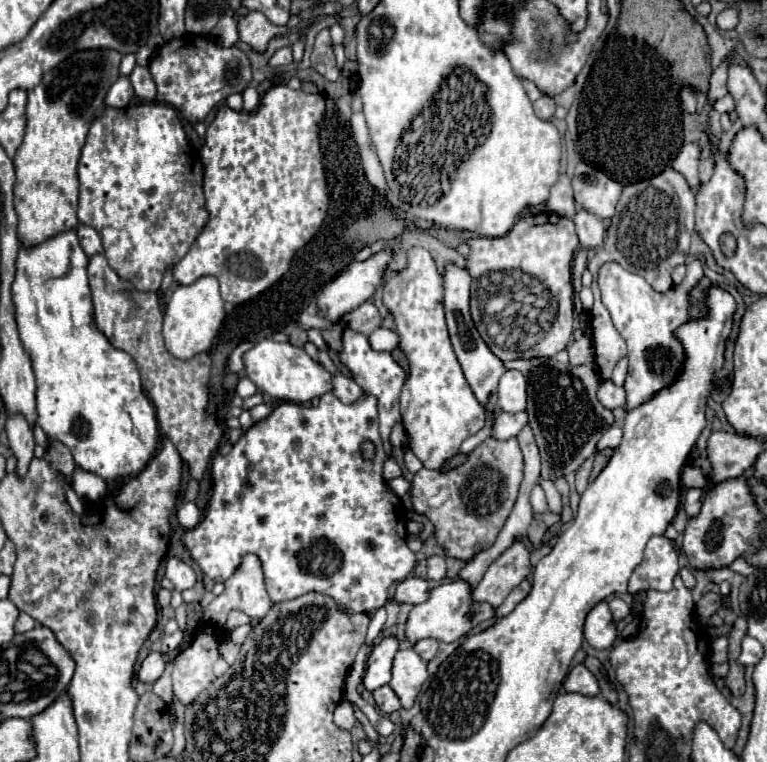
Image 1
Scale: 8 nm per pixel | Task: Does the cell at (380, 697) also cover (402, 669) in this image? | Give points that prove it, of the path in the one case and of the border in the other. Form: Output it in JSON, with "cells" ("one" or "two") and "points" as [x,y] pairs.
{"cells":"two","points":[[389,684],[389,687],[393,689],[393,691],[397,694],[398,700],[401,702],[402,708]]}

